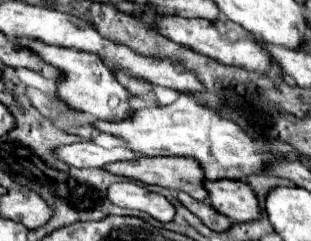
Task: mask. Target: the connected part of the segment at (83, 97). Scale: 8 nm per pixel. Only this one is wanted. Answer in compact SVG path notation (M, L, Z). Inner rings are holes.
M30 40L30 46L44 62L64 72L64 80L58 82L58 96L70 108L86 112L96 120L108 120L108 122L120 122L134 112L134 108L130 106L130 92L116 80L114 72L106 68L106 64L98 56L92 56L90 52L78 52L70 48L40 44L40 40Z

